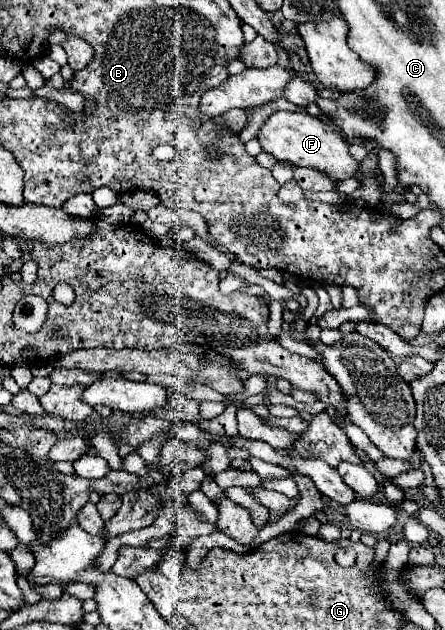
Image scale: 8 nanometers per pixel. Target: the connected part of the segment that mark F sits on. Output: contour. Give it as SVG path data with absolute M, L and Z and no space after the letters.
M273 112L259 130L257 138L261 142L261 148L281 162L325 172L335 182L347 178L365 178L361 172L361 164L347 150L347 140L343 140L343 136L331 124L317 120L307 112Z

